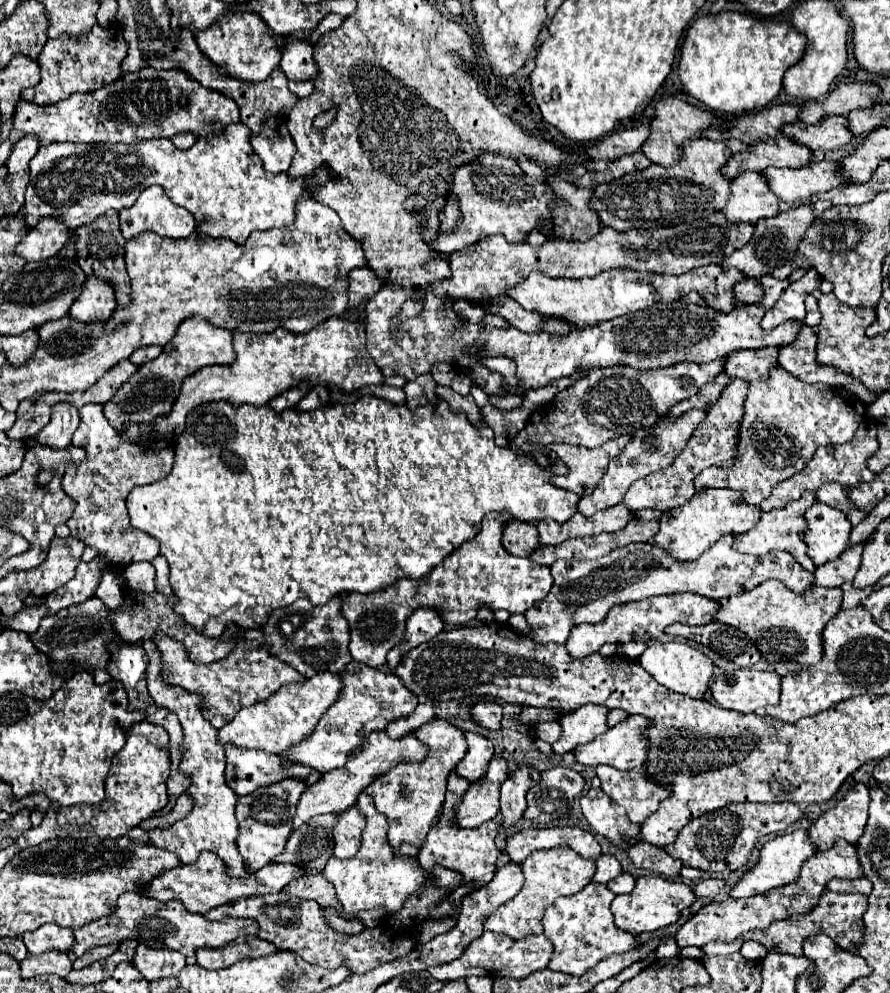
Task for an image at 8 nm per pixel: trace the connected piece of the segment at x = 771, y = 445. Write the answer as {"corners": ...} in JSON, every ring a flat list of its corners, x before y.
{"corners":[[774,367,768,381,750,383,746,413,740,427,740,455,728,469,708,467,696,475,696,489,730,487,744,491,744,499,760,505,770,497,772,487,800,473,820,445,846,443,854,437,860,421,866,417,866,405,846,391,830,385,810,385,792,377,786,369]]}

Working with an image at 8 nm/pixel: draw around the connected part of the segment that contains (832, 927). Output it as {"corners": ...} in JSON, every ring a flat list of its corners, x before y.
{"corners":[[826,891,824,897,820,899,820,903,806,915,794,915,786,921,776,921,764,931,752,931,752,933,742,935,734,943,708,943,708,945,702,947,702,951,706,955,732,955,732,953,740,951,744,941,754,939,754,941,760,941,764,945,768,943,770,949,776,947,776,951,780,951,780,953,790,953,790,955,798,957,798,955,802,955,802,941,806,937,816,935,816,933,824,933,830,939,834,939,836,945,840,945,842,949,856,953,856,949,864,943,864,933,862,931,864,931,863,915,866,907,868,907,868,899,860,893,832,893,832,891]]}

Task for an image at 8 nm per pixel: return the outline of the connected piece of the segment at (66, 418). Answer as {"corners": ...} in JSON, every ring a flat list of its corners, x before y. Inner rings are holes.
{"corners":[[60,403,52,409,52,421,36,437,40,439,40,443,50,447,68,447,72,443,72,433,76,431,78,423,78,411,68,403]]}

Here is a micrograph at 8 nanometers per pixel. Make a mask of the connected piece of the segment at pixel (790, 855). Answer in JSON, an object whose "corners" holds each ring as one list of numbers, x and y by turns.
{"corners":[[804,829,786,833,786,835,780,835,780,837,774,837,772,841,768,841,762,847,758,865,752,871,748,871,738,881,738,885,730,891,730,895,734,899,740,899,740,897,752,897,752,895,758,895,758,893,766,893,766,891,776,889,780,885,790,885,792,881,796,881,796,877,800,877,802,863,806,859,810,859,814,853,816,853,816,847,814,847,814,843,810,841,810,837,808,837,808,833]]}

